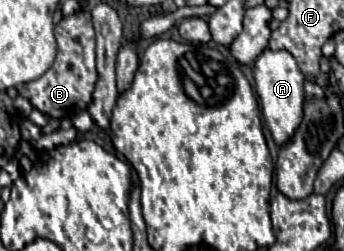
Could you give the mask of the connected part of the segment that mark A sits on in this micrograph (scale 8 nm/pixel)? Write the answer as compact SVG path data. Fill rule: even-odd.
M266 49L254 63L256 93L262 105L262 117L272 133L272 139L278 147L290 143L296 129L302 123L304 115L304 75L300 73L294 57L288 51L270 51Z

